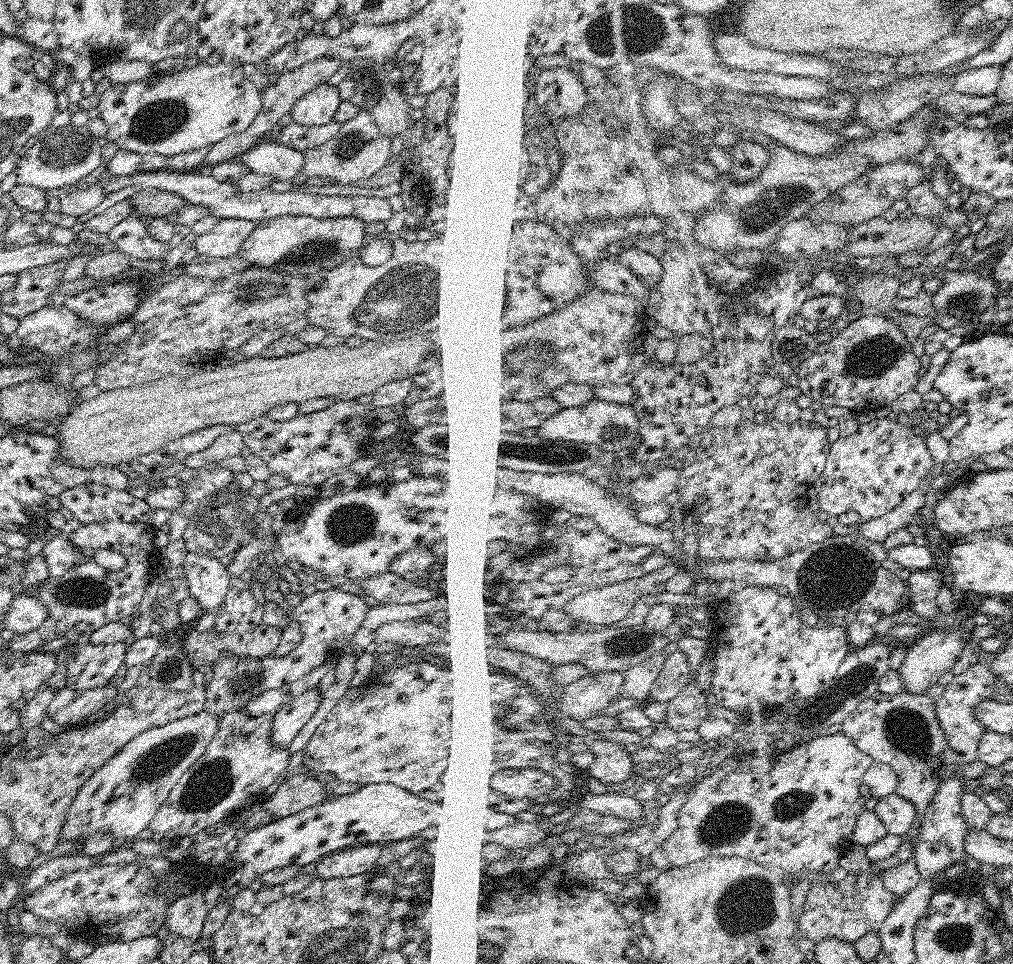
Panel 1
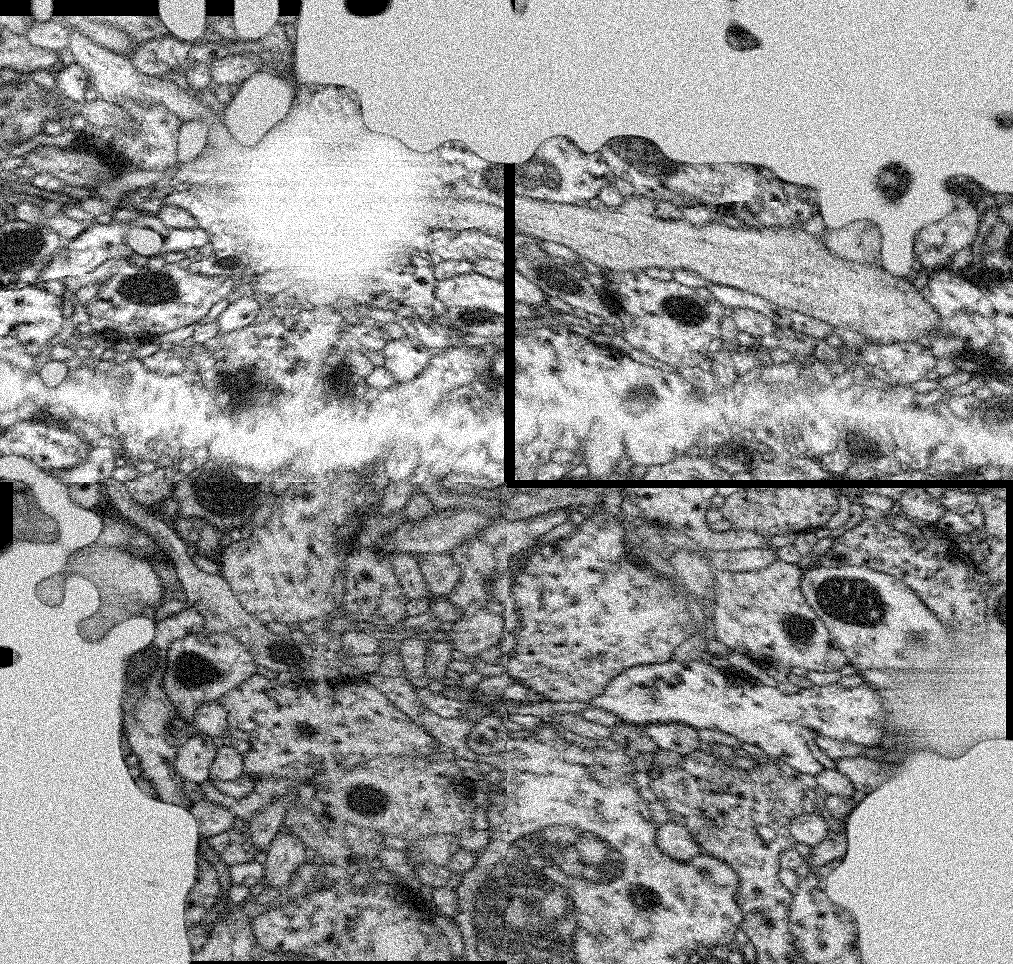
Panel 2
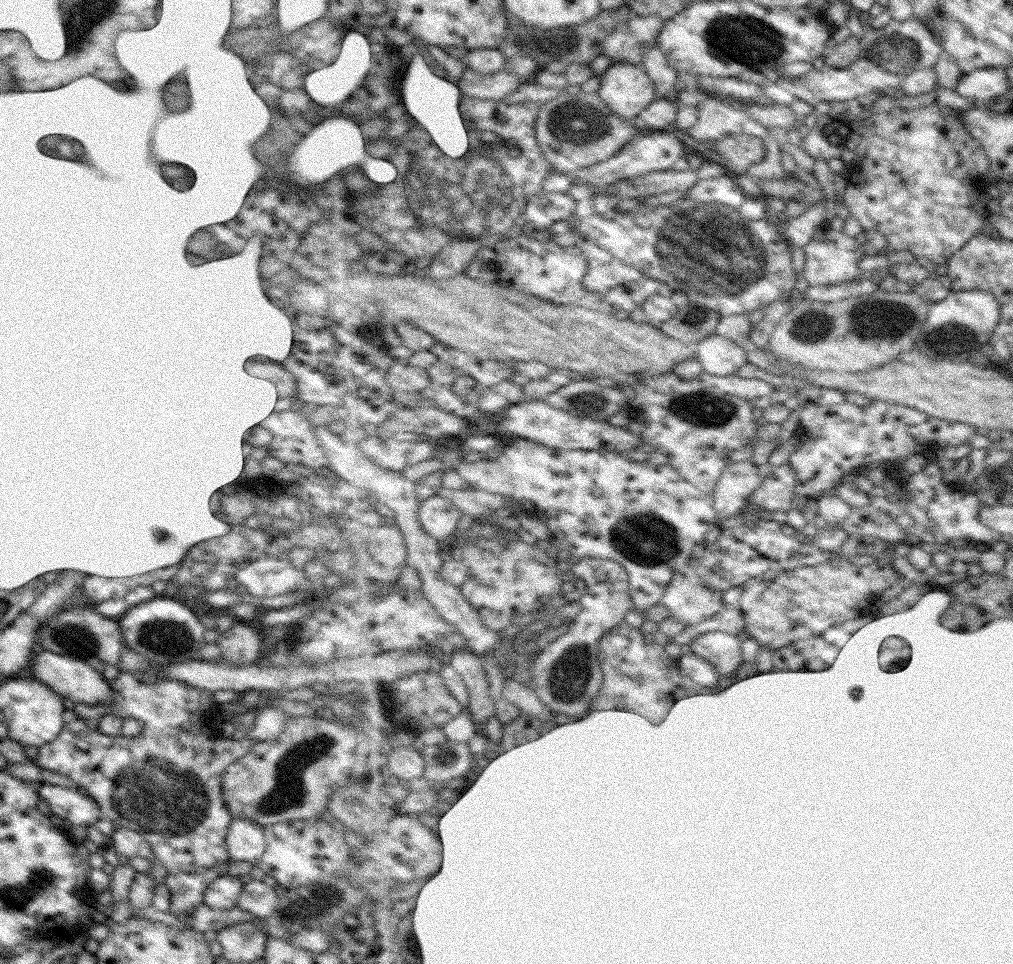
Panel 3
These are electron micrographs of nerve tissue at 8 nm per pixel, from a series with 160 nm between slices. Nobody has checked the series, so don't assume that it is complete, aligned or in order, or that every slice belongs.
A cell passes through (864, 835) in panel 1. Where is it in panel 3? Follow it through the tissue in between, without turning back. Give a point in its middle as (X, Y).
(256, 899)

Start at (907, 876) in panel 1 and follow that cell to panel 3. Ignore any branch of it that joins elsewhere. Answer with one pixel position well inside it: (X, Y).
(241, 943)

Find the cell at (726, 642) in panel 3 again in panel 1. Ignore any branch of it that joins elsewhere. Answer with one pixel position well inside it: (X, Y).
(289, 718)

